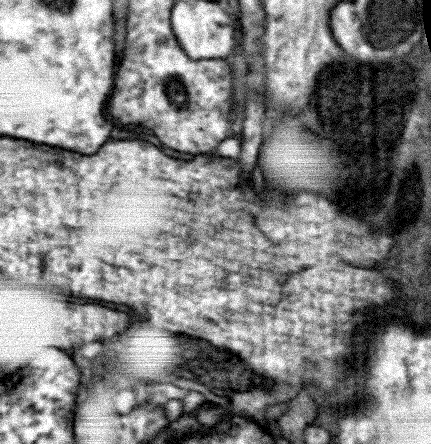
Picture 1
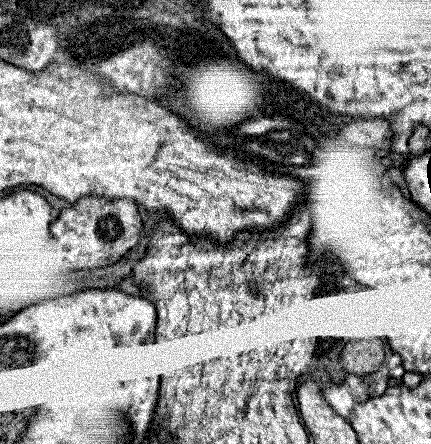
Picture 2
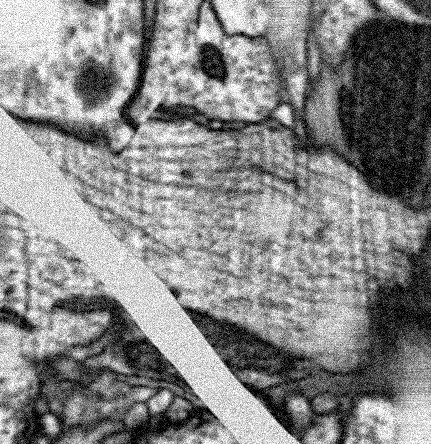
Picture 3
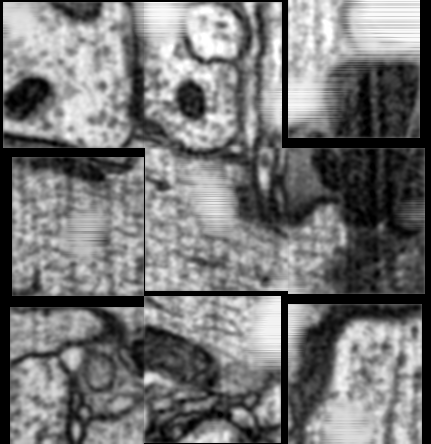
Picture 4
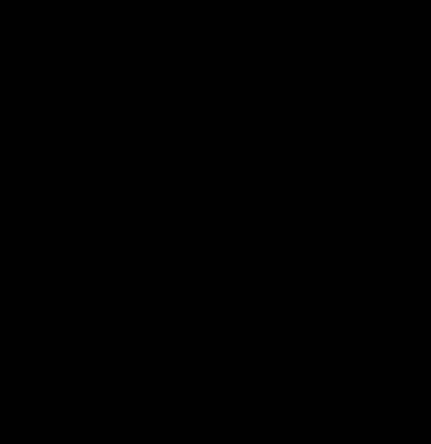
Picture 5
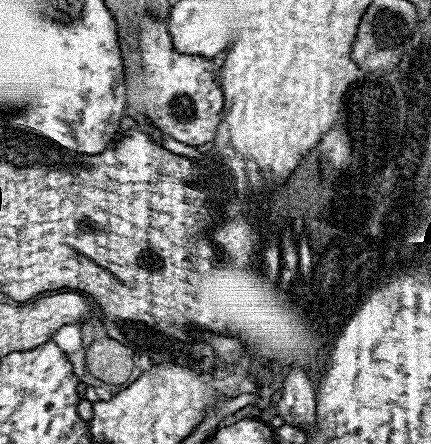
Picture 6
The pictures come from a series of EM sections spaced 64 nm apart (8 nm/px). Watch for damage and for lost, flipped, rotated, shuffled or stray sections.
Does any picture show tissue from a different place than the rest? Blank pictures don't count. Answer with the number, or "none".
none

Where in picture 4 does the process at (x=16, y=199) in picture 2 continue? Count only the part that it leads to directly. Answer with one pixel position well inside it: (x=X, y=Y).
(x=215, y=32)

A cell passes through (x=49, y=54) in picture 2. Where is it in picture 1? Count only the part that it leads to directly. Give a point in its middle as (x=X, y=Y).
(x=384, y=24)

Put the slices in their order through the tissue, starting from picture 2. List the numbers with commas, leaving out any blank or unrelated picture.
2, 6, 4, 1, 3

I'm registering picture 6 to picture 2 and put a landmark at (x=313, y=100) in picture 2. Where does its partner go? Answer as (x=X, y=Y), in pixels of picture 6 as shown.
(x=331, y=333)

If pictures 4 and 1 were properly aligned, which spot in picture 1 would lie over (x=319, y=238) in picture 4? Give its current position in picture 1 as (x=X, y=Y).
(x=309, y=240)

